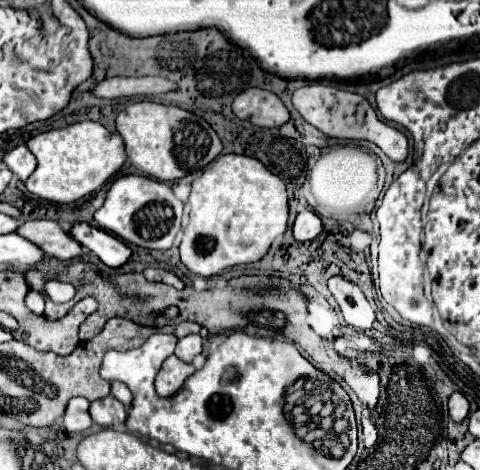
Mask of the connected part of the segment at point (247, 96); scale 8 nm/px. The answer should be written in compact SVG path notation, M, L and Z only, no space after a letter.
M257 87L247 89L235 97L233 113L243 121L267 129L281 127L289 121L289 111L283 101L275 93Z

